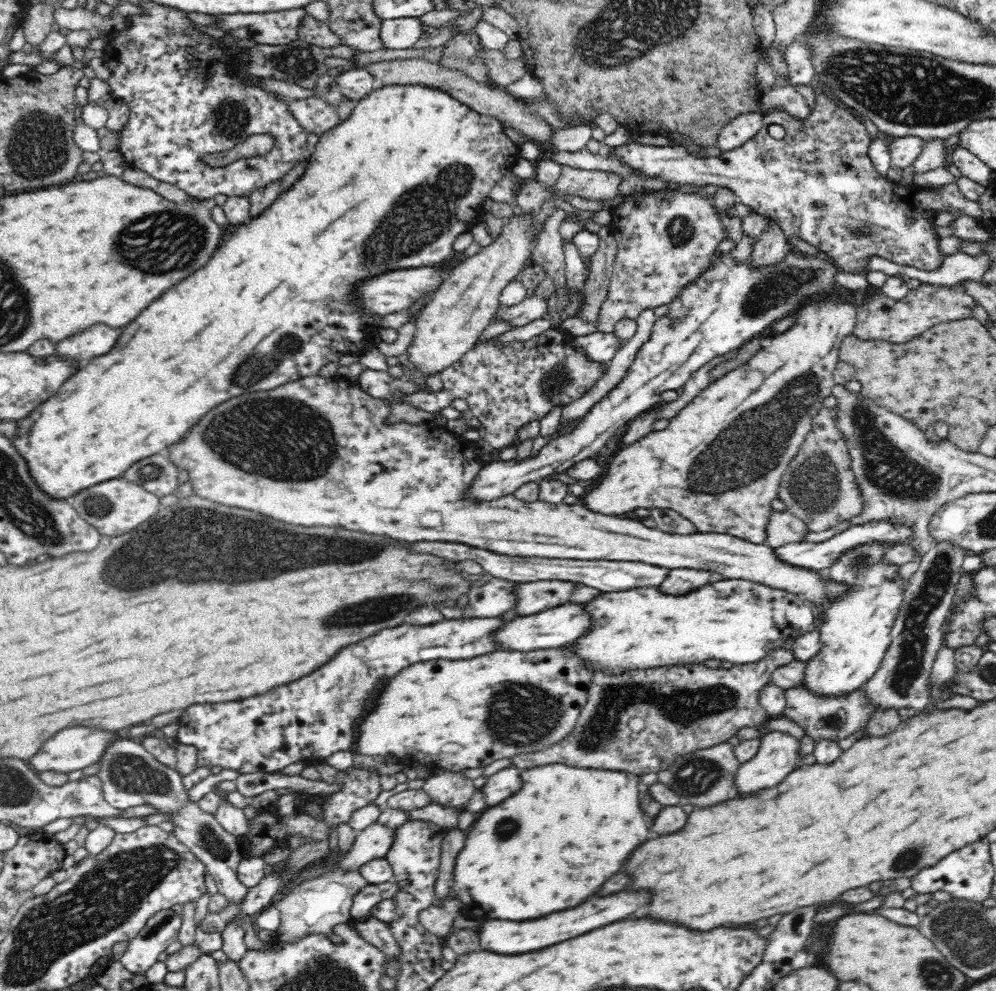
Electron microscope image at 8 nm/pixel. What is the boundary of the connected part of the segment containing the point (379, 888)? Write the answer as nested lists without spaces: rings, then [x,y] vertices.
[[[382,882],[382,884],[366,884],[354,898],[352,898],[352,908],[350,914],[352,920],[361,920],[367,915],[370,915],[370,908],[376,906],[383,900],[390,899],[398,886],[396,882]]]

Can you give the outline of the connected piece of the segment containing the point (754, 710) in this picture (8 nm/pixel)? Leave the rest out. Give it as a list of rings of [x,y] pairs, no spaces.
[[[781,646],[760,662],[730,669],[692,664],[631,670],[618,676],[596,671],[570,738],[540,752],[520,754],[512,758],[512,764],[516,768],[532,768],[560,762],[580,768],[624,770],[640,776],[665,771],[682,755],[726,742],[738,736],[742,728],[763,730],[770,715],[760,706],[759,692],[776,669],[794,660],[792,648]]]

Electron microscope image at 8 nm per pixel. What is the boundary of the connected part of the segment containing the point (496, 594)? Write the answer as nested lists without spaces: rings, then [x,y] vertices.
[[[489,578],[489,582],[480,586],[480,588],[472,588],[468,591],[469,606],[465,610],[454,607],[448,608],[440,604],[442,616],[445,619],[459,618],[496,618],[502,616],[504,612],[512,610],[514,606],[514,591],[517,584],[505,582],[498,578]]]

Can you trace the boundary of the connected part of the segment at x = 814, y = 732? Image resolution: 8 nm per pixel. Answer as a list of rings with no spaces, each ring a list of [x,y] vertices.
[[[792,687],[785,691],[787,705],[783,710],[783,716],[798,722],[806,728],[806,734],[816,741],[821,739],[839,741],[855,734],[856,730],[867,724],[870,714],[870,703],[864,697],[864,689],[855,690],[855,693],[843,697],[820,697],[808,693],[804,687]]]

